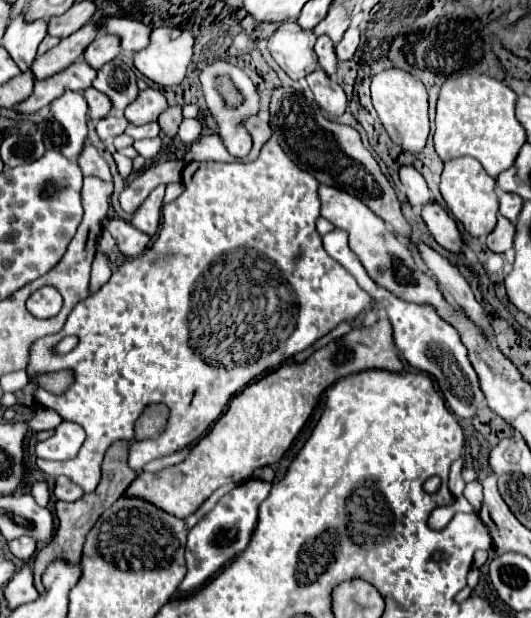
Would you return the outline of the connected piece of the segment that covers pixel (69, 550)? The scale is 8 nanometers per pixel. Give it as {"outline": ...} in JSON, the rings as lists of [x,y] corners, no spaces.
{"outline":[[[115,443],[107,455],[105,455],[105,461],[103,461],[103,477],[101,477],[101,485],[93,491],[93,493],[85,493],[81,499],[77,501],[57,501],[55,509],[57,509],[57,519],[59,519],[59,525],[57,525],[57,533],[55,533],[55,539],[53,543],[49,543],[47,547],[43,547],[37,557],[35,557],[35,563],[33,563],[33,577],[35,577],[35,587],[39,593],[44,592],[43,583],[41,583],[41,573],[45,571],[45,567],[49,565],[49,561],[61,557],[65,561],[73,561],[73,563],[79,563],[81,561],[81,555],[83,555],[83,545],[85,545],[85,537],[89,533],[89,529],[95,525],[95,521],[99,519],[99,515],[109,509],[109,505],[113,505],[113,501],[117,501],[117,497],[121,497],[127,487],[131,485],[131,481],[135,479],[135,473],[125,465],[125,457],[127,457],[127,445],[123,443]]]}

